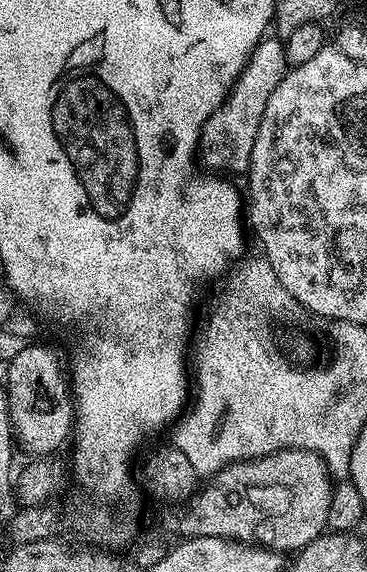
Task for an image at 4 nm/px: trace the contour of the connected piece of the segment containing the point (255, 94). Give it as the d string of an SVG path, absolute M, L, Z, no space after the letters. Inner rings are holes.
M265 37L255 46L245 69L231 86L226 101L211 114L209 121L205 121L199 134L198 154L202 166L212 172L243 173L250 168L253 145L257 145L257 129L261 129L261 117L265 117L265 105L269 105L273 89L281 85L289 70L284 40L271 38Z

